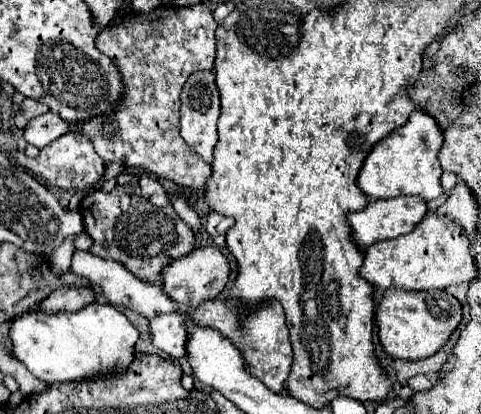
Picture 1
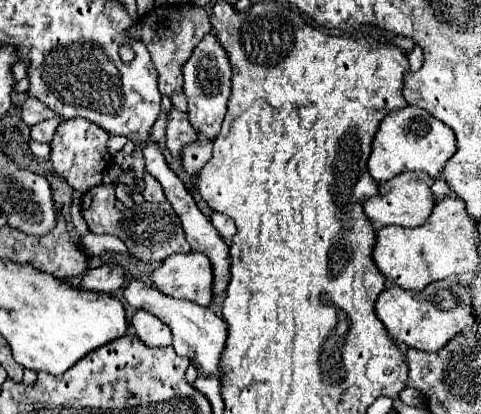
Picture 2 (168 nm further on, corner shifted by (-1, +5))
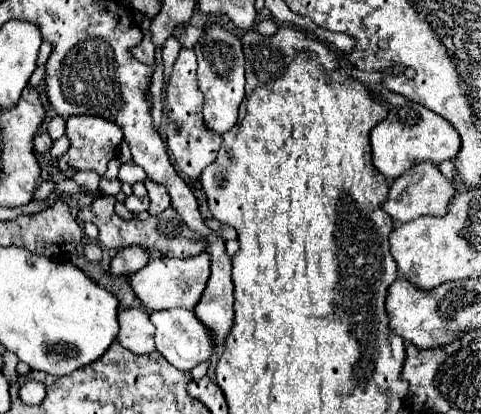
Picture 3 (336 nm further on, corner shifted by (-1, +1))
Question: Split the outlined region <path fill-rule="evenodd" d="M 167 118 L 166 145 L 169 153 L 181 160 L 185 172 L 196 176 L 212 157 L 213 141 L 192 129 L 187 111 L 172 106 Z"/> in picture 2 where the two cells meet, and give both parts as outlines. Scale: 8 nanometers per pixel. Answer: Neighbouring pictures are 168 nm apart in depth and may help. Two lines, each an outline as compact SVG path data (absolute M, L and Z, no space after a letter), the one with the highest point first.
M172 106L167 118L166 136L168 140L166 145L169 153L181 160L184 148L198 141L199 135L192 129L187 111L180 111Z
M199 135L198 141L188 145L182 151L181 164L189 175L197 175L202 167L210 161L213 151L213 141Z

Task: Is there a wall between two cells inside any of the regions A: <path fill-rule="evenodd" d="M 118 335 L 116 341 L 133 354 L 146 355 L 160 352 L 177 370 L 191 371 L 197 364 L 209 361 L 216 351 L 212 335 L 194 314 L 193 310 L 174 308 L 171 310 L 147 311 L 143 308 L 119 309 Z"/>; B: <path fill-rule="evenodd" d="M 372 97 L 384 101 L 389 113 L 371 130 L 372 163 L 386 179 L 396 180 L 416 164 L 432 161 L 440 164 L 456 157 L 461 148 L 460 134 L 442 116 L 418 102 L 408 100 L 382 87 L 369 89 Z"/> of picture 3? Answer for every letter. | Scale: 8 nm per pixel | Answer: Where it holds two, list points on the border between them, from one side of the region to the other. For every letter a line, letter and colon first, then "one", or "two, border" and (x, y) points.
A: two, border (149, 311), (149, 320), (154, 326), (153, 339), (156, 350)
B: one

